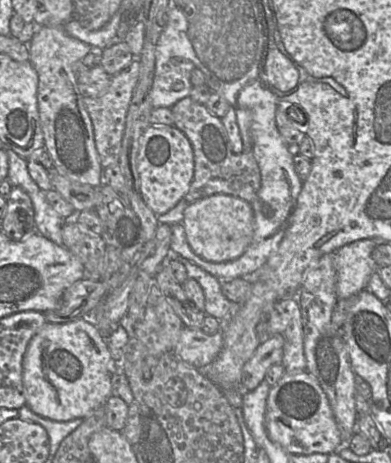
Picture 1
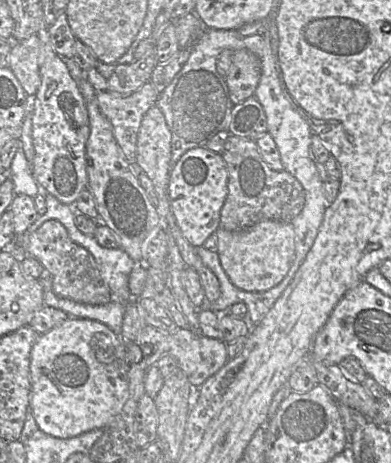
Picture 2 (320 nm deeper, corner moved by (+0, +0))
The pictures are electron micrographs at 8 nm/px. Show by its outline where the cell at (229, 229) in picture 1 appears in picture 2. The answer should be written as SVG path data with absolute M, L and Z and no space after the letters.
M265 220L239 231L220 227L214 234L217 237L217 253L225 272L234 285L244 291L263 292L273 288L287 276L295 259L292 223Z

